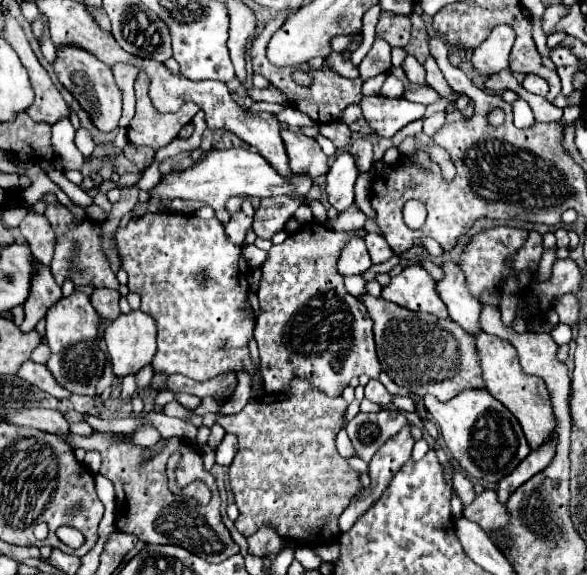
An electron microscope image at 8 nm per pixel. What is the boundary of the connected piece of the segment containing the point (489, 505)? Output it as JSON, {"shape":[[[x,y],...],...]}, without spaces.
{"shape":[[[485,489],[481,495],[477,495],[475,501],[463,509],[463,517],[479,523],[483,527],[483,531],[489,535],[495,529],[505,527],[509,521],[505,505],[497,501],[495,491],[491,491],[491,489]]]}

